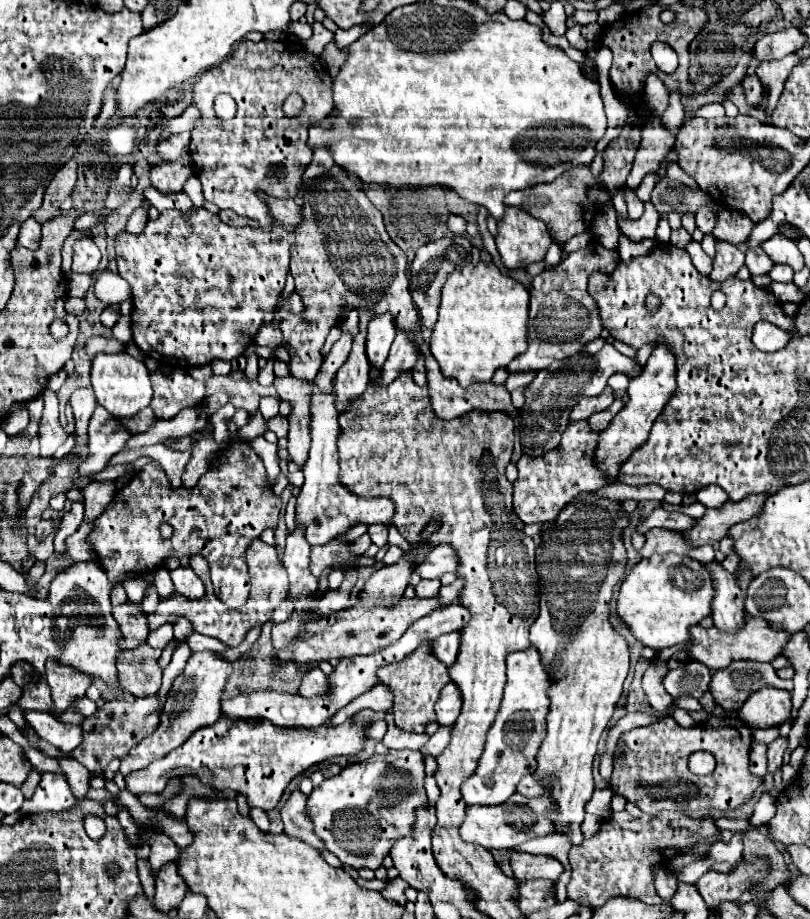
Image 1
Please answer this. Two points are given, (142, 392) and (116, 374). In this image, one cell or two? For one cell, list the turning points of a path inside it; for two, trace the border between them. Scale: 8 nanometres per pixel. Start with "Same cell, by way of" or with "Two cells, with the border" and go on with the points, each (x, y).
Same cell, by way of (116, 375)

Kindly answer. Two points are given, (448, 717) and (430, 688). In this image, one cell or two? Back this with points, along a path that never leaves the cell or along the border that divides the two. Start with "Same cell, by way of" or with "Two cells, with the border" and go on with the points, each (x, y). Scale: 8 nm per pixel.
Two cells, with the border (435, 720), (436, 712), (434, 711), (434, 707), (436, 701), (438, 701), (439, 699), (441, 690), (449, 682), (451, 682)

